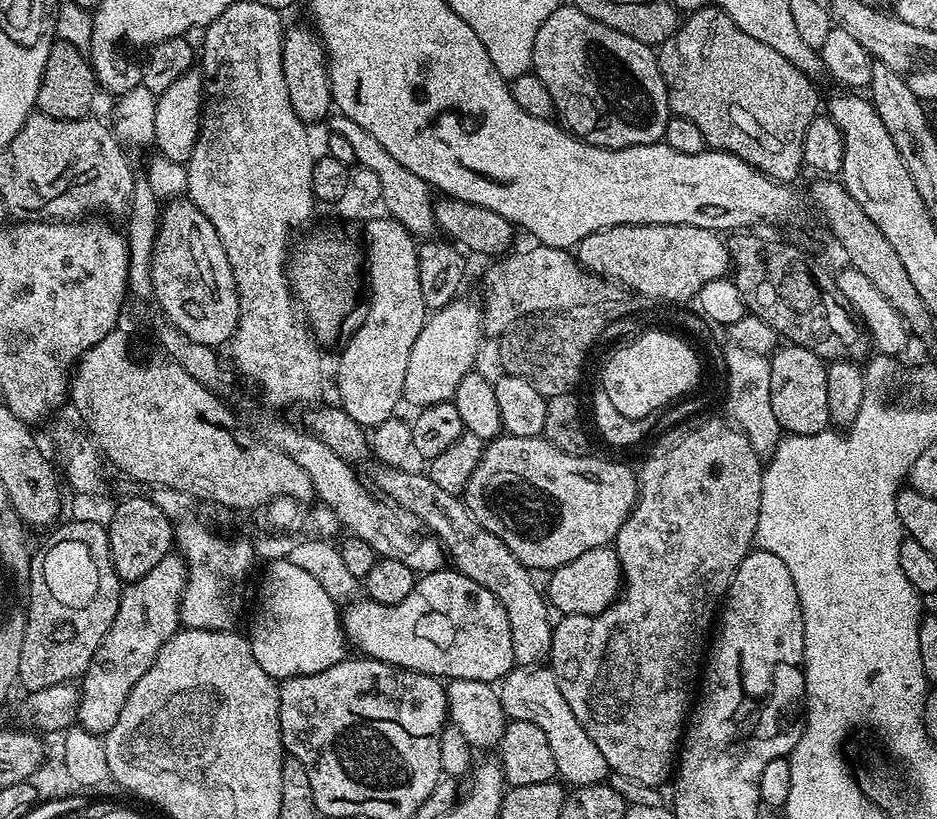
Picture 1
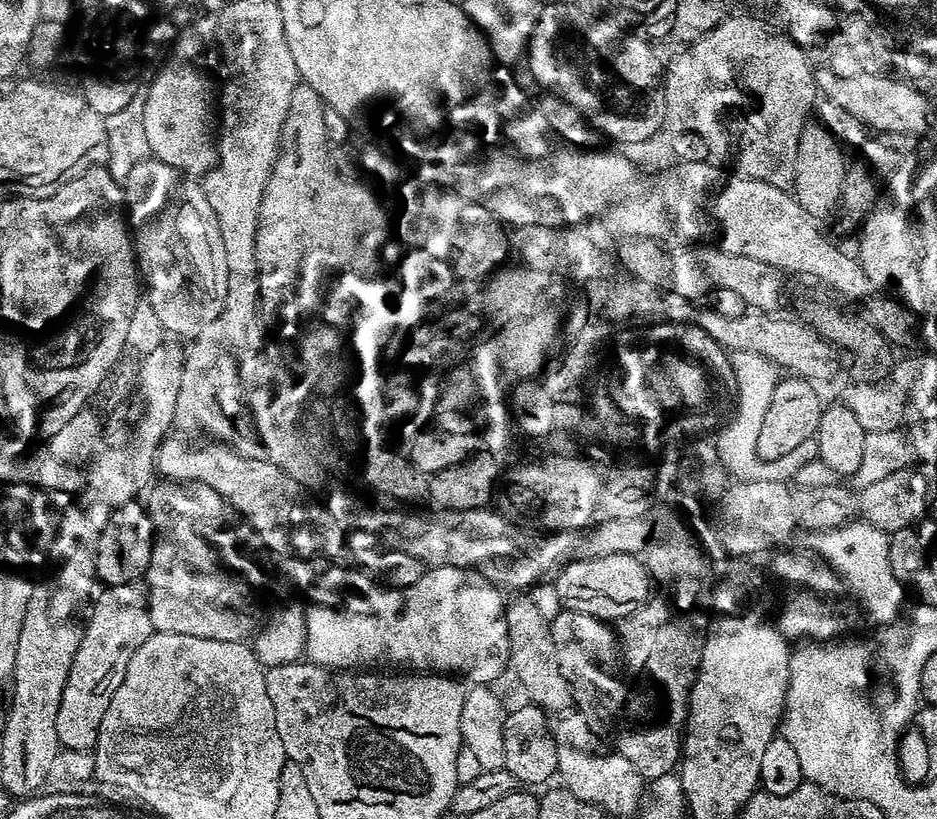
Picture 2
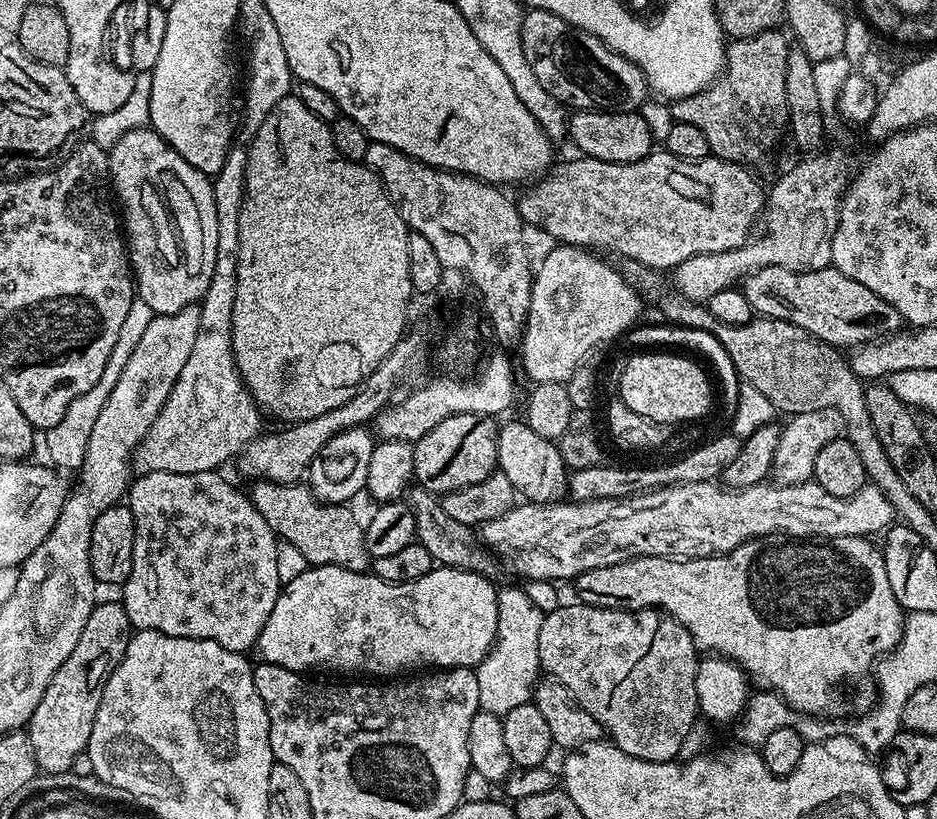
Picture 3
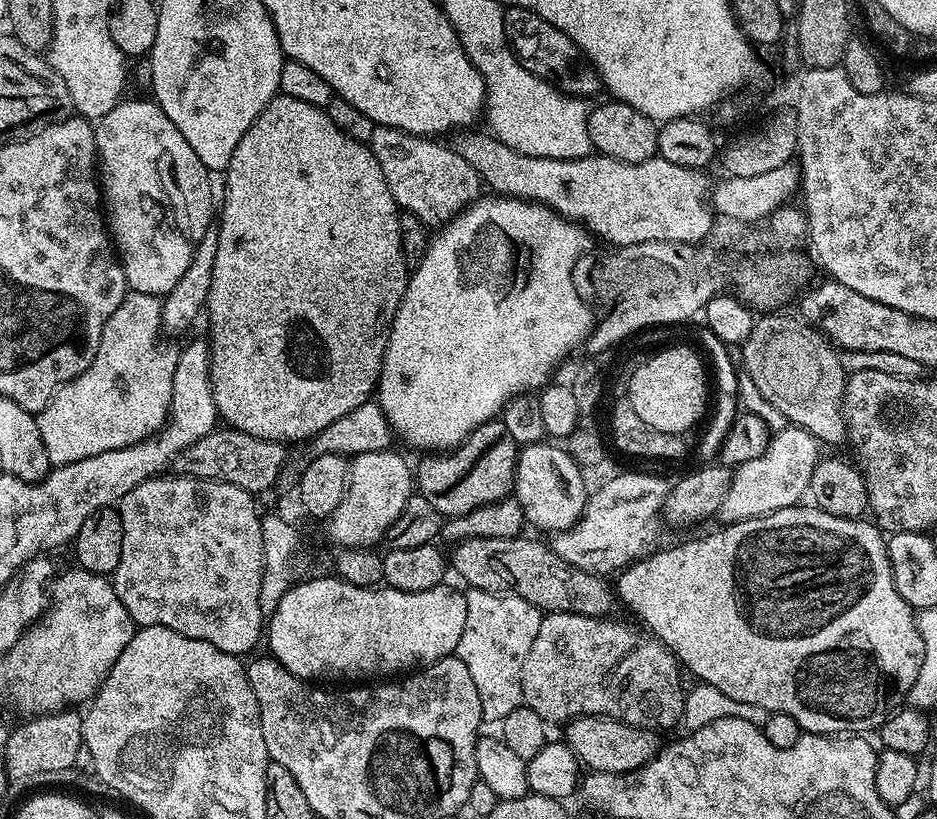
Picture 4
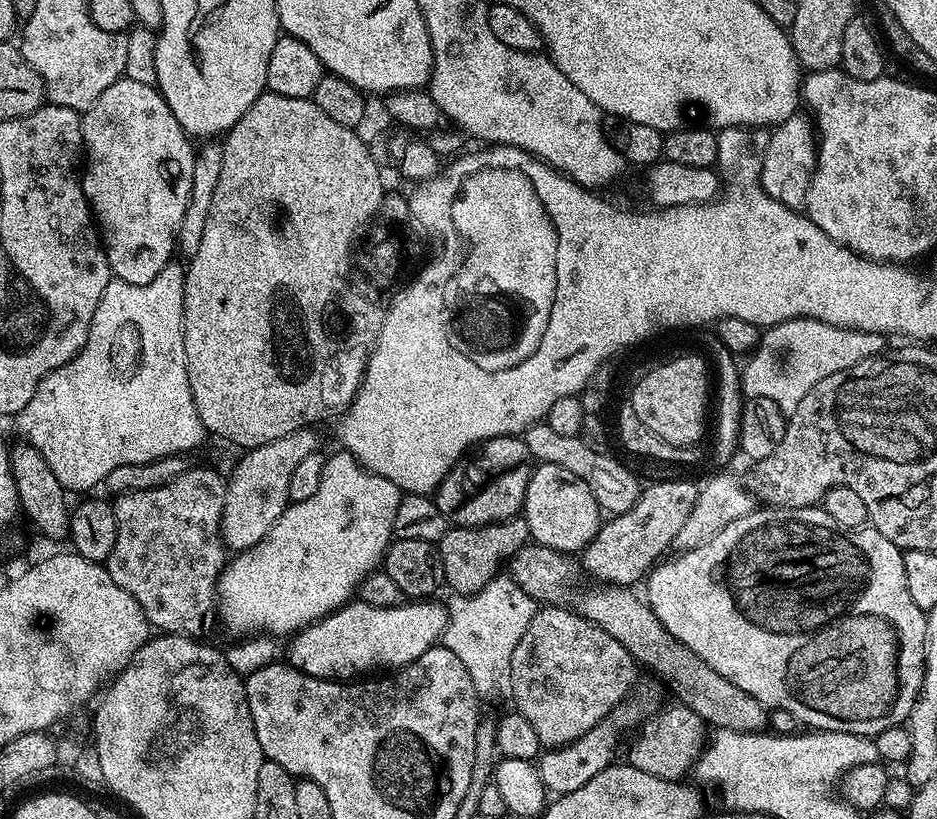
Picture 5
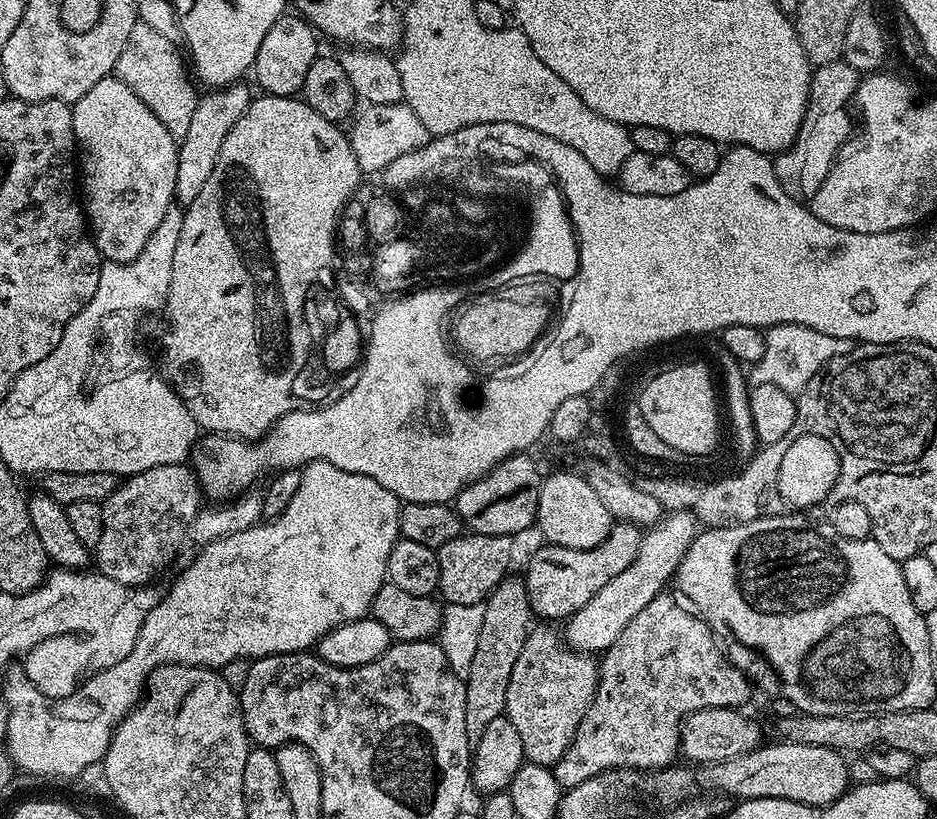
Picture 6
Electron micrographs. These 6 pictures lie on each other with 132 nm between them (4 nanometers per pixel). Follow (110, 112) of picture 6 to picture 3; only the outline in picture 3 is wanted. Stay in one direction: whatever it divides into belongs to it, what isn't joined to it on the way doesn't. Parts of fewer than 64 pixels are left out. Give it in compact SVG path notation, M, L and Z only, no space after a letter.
M143 127L116 136L116 145L108 152L110 184L122 213L135 295L146 302L155 315L178 314L178 310L203 300L210 278L214 278L214 258L218 258L218 210L214 210L212 180L190 166L190 162L151 127Z

